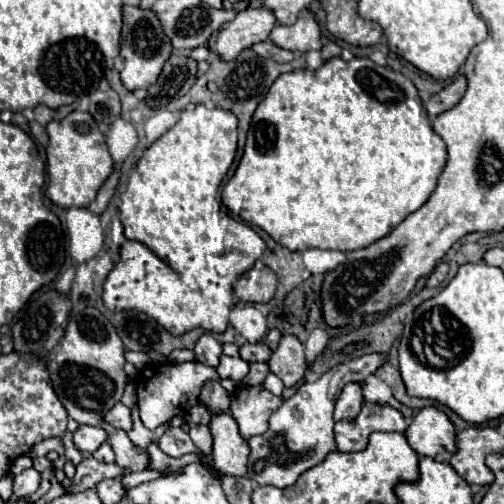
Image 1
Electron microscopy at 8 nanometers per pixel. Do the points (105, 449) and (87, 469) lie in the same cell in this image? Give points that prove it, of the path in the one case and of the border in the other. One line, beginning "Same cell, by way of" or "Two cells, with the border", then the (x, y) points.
Two cells, with the border (92, 455), (94, 457), (94, 460), (103, 463), (115, 462)

